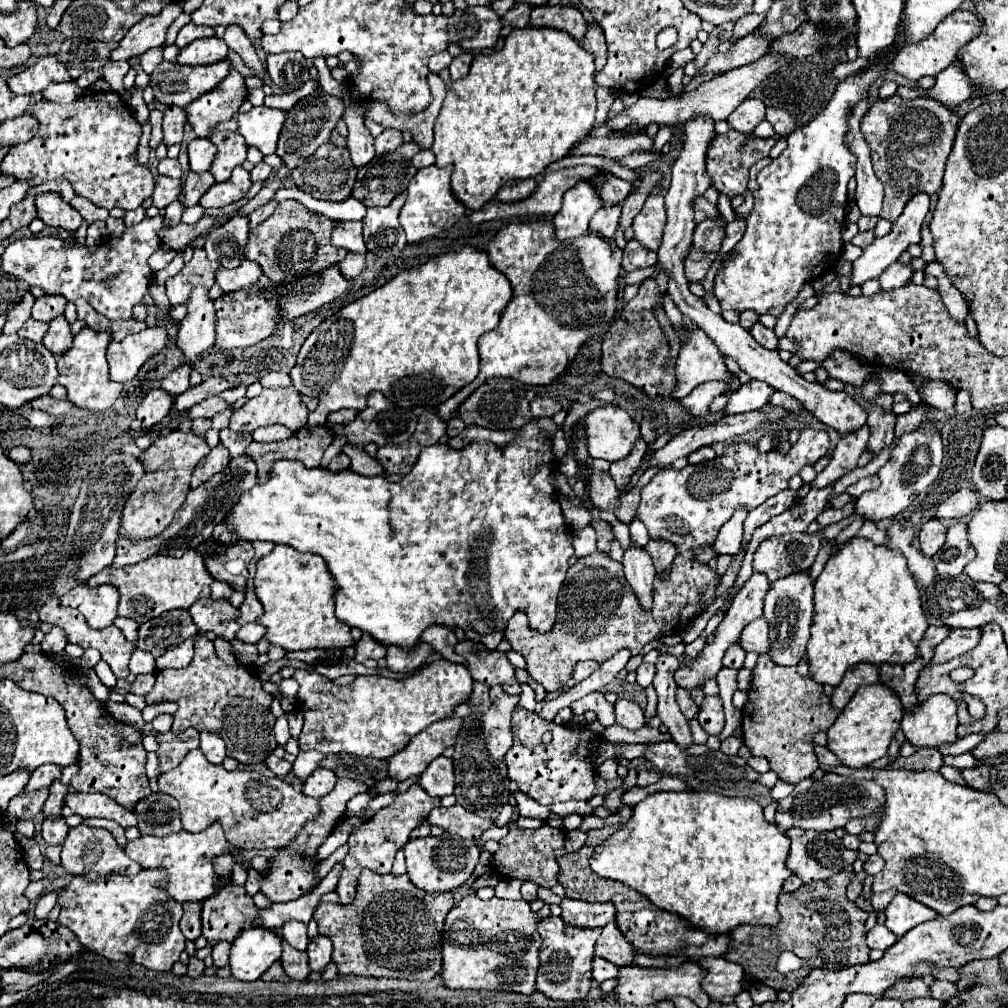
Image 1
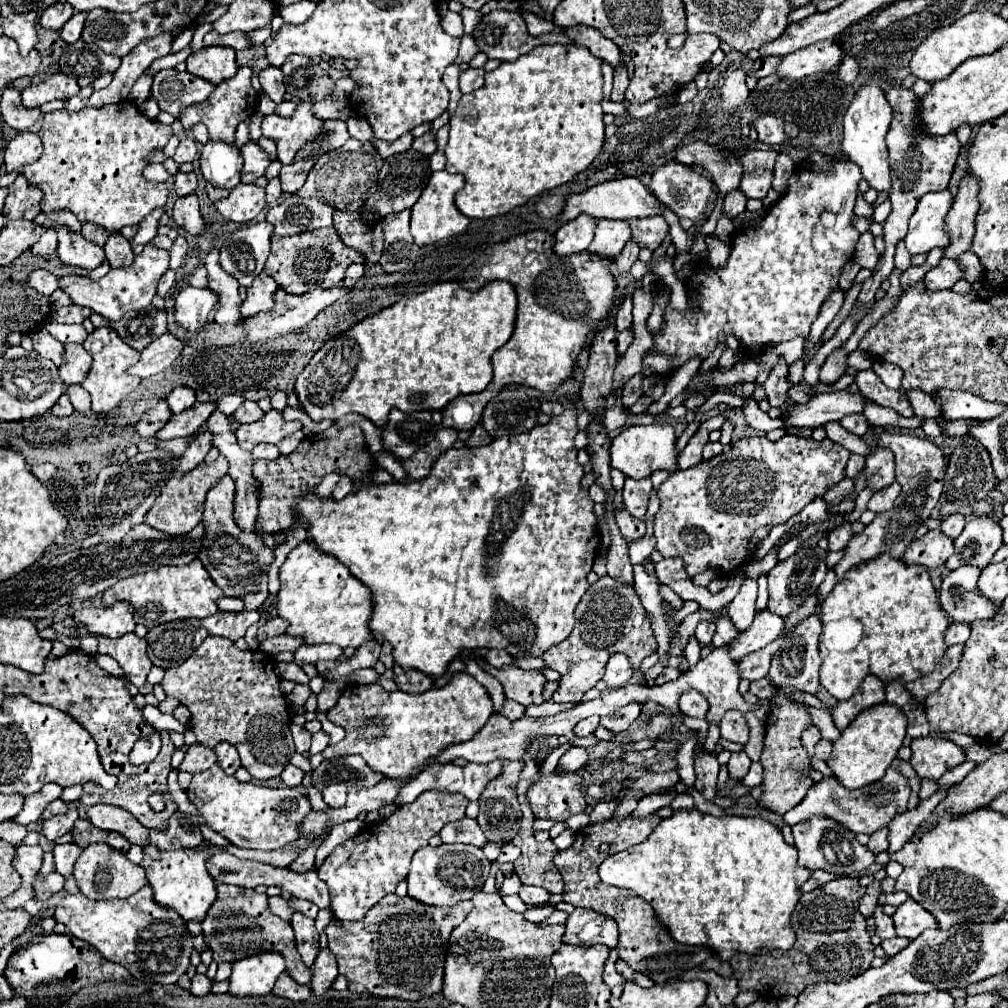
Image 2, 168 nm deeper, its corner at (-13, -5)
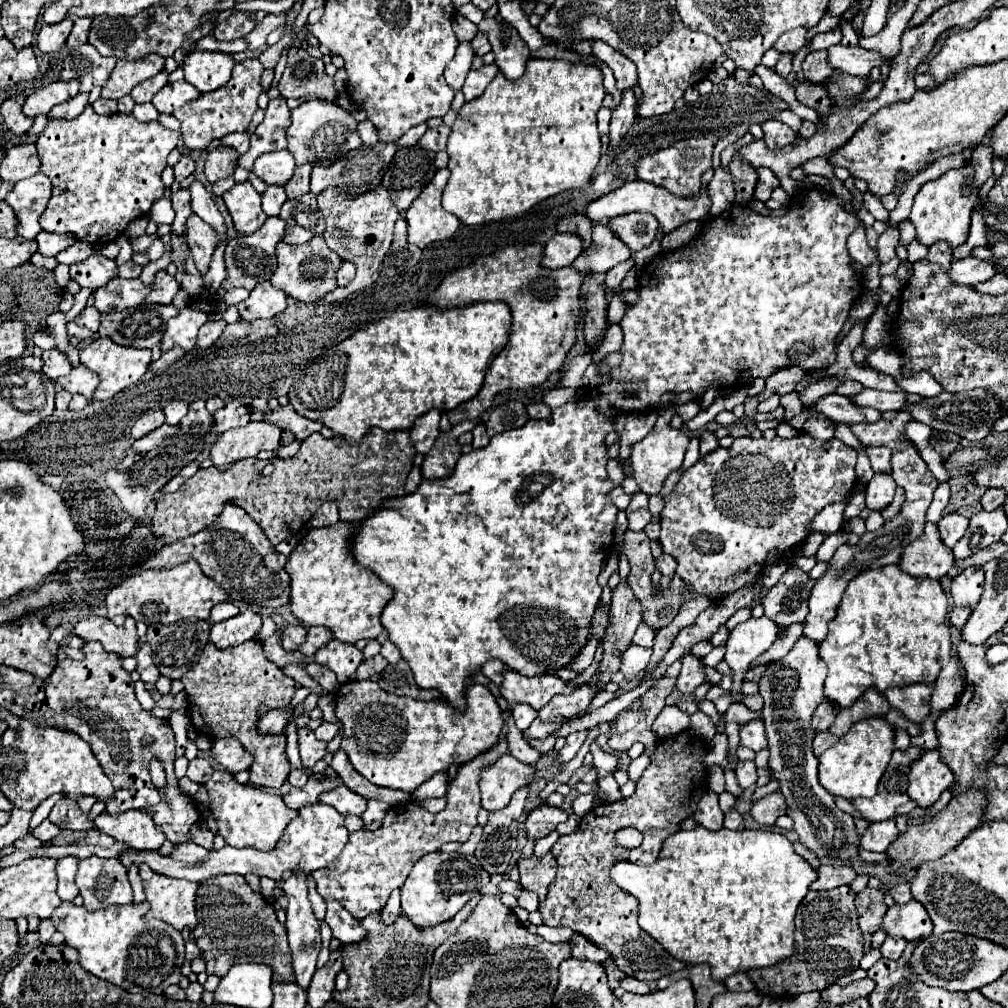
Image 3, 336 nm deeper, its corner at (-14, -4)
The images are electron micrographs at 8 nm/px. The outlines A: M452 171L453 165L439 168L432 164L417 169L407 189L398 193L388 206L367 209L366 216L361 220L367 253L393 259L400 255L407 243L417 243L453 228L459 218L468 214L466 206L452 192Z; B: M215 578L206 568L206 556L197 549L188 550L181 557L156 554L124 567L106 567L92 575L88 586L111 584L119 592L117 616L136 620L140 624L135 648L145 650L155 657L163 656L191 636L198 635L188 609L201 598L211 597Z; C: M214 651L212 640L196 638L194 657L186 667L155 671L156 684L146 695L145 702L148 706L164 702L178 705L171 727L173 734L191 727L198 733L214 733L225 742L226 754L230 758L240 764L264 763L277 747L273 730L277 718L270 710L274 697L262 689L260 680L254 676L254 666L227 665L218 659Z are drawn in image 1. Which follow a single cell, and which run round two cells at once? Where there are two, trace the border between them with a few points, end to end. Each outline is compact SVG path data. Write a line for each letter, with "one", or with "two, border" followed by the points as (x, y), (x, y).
A: two, border (406, 190), (406, 197), (398, 215), (398, 223), (403, 230), (407, 242)
B: two, border (187, 609), (170, 609), (140, 625)
C: one

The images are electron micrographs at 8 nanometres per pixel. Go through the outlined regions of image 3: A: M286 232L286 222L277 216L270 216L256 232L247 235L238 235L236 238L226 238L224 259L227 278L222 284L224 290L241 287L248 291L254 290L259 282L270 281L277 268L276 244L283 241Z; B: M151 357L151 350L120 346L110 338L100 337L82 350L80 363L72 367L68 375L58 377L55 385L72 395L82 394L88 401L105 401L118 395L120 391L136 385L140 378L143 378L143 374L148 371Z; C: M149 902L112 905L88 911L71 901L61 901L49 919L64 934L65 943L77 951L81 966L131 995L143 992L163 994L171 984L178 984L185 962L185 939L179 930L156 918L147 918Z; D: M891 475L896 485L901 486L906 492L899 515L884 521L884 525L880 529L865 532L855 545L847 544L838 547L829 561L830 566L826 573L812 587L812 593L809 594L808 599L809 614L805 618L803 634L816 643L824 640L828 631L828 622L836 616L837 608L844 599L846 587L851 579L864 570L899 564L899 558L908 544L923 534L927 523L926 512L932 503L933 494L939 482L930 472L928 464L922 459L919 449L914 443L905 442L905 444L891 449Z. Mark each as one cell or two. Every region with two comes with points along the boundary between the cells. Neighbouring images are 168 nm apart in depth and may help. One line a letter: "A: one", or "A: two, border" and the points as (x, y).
A: one
B: two, border (80, 363), (86, 365), (98, 378), (97, 385), (92, 393), (93, 399)
C: one
D: one

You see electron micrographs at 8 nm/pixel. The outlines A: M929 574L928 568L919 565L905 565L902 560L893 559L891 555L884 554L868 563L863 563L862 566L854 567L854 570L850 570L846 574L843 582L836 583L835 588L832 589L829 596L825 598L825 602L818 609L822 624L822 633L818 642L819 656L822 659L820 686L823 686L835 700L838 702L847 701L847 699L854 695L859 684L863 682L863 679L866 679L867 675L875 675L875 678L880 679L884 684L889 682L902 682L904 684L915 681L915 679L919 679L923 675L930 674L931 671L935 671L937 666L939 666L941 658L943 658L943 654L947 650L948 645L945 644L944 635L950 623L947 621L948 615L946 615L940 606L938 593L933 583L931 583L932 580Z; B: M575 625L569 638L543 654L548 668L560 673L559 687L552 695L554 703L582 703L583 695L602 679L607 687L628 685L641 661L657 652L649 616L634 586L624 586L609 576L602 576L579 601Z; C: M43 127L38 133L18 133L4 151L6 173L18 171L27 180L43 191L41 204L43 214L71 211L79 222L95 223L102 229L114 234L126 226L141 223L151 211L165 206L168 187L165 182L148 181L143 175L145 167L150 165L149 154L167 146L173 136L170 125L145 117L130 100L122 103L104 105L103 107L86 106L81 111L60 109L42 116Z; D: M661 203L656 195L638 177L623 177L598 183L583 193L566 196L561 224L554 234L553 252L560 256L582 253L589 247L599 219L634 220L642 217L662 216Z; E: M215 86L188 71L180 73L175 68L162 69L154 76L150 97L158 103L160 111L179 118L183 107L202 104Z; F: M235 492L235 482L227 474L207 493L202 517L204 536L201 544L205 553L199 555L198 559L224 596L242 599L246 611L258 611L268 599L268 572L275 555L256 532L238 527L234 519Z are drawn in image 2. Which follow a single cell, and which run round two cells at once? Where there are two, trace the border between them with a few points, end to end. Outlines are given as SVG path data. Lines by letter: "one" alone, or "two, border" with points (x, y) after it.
A: one
B: two, border (634, 671), (627, 657), (622, 652), (615, 652), (608, 659), (602, 678)
C: two, border (38, 133), (43, 147), (42, 152), (33, 162), (27, 164), (19, 171)
D: two, border (597, 220), (589, 214), (582, 213), (567, 222), (561, 223)
E: one
F: one

